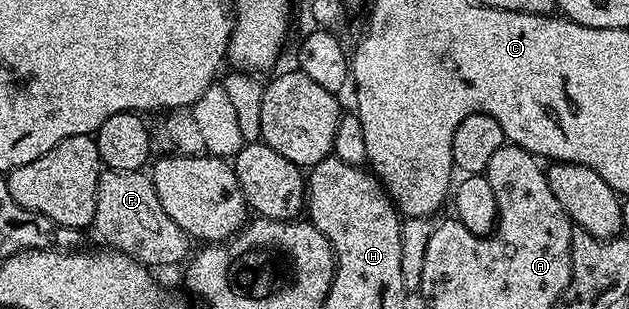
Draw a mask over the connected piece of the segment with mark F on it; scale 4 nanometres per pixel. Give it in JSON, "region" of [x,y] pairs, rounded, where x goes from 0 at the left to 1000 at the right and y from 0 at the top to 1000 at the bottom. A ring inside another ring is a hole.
{"region":[[[227,550],[159,557],[153,686],[146,706],[149,748],[167,773],[173,803],[205,825],[237,867],[261,864],[266,851],[291,854],[300,835],[302,767],[258,676],[240,576]]]}

